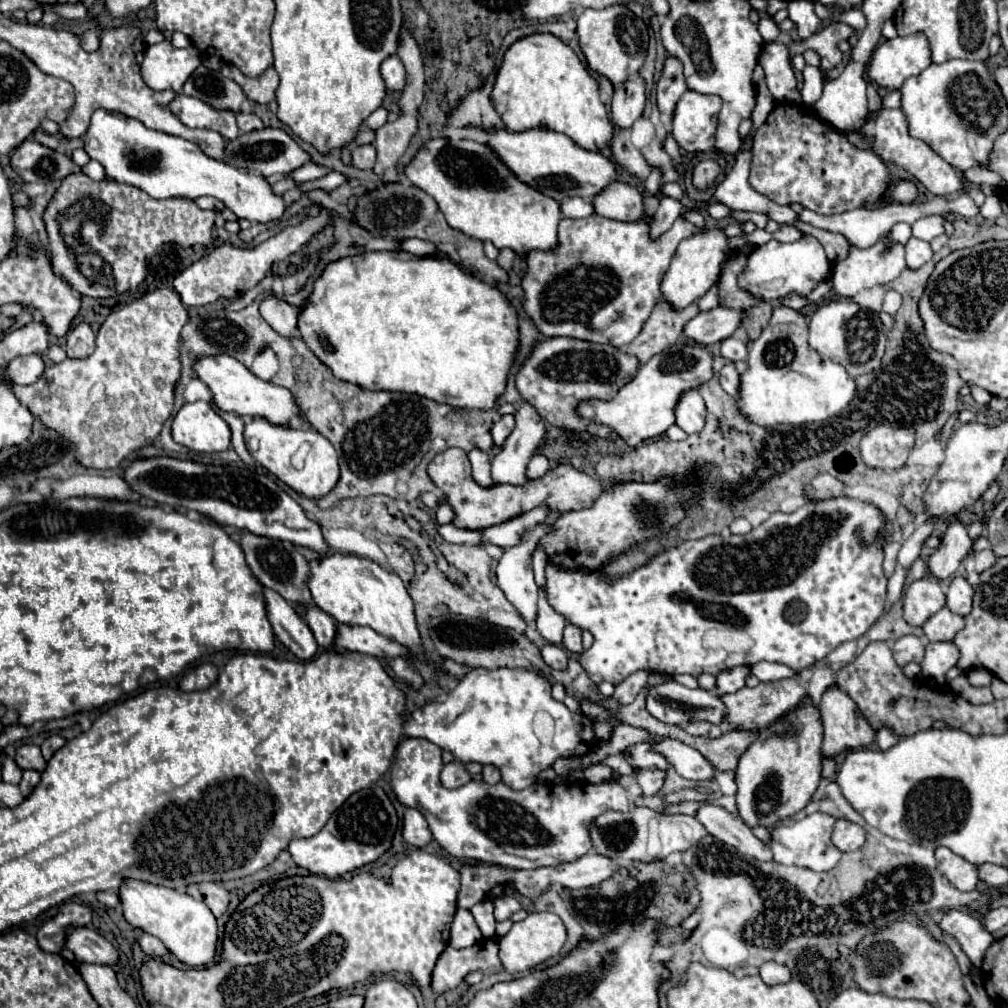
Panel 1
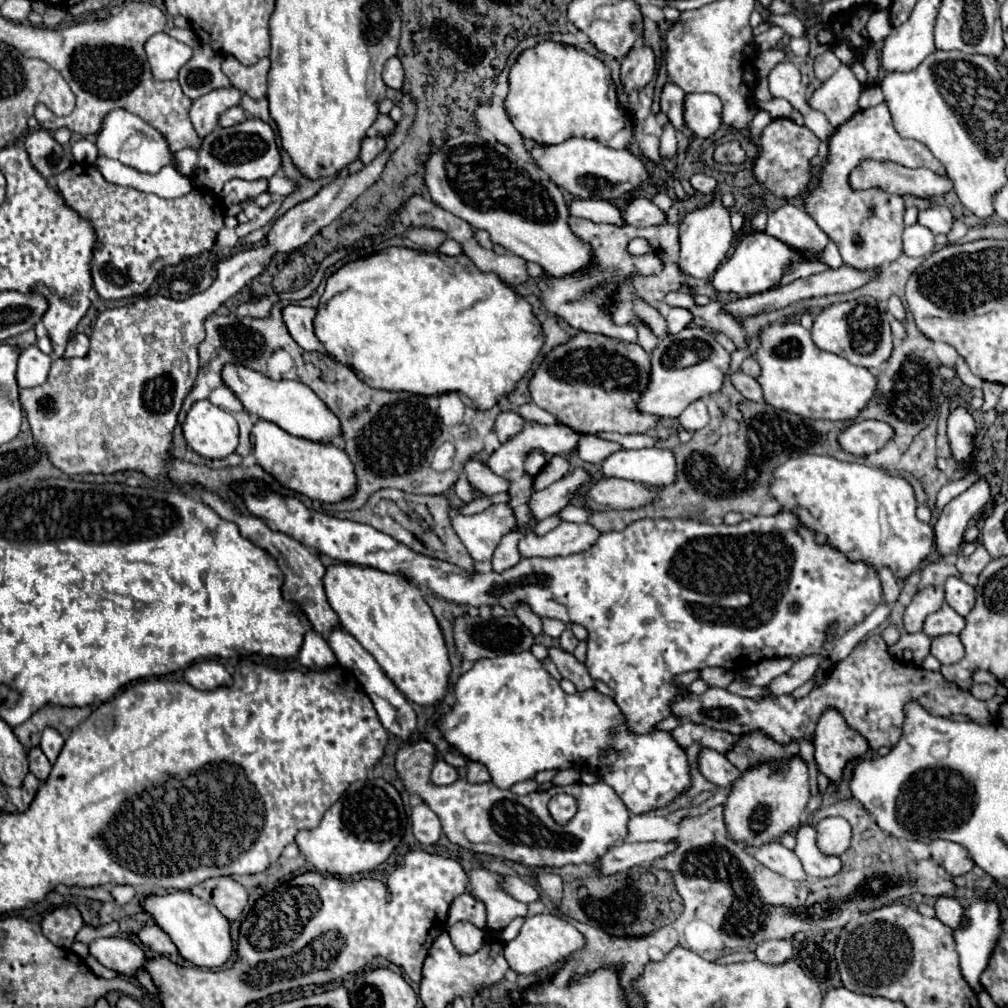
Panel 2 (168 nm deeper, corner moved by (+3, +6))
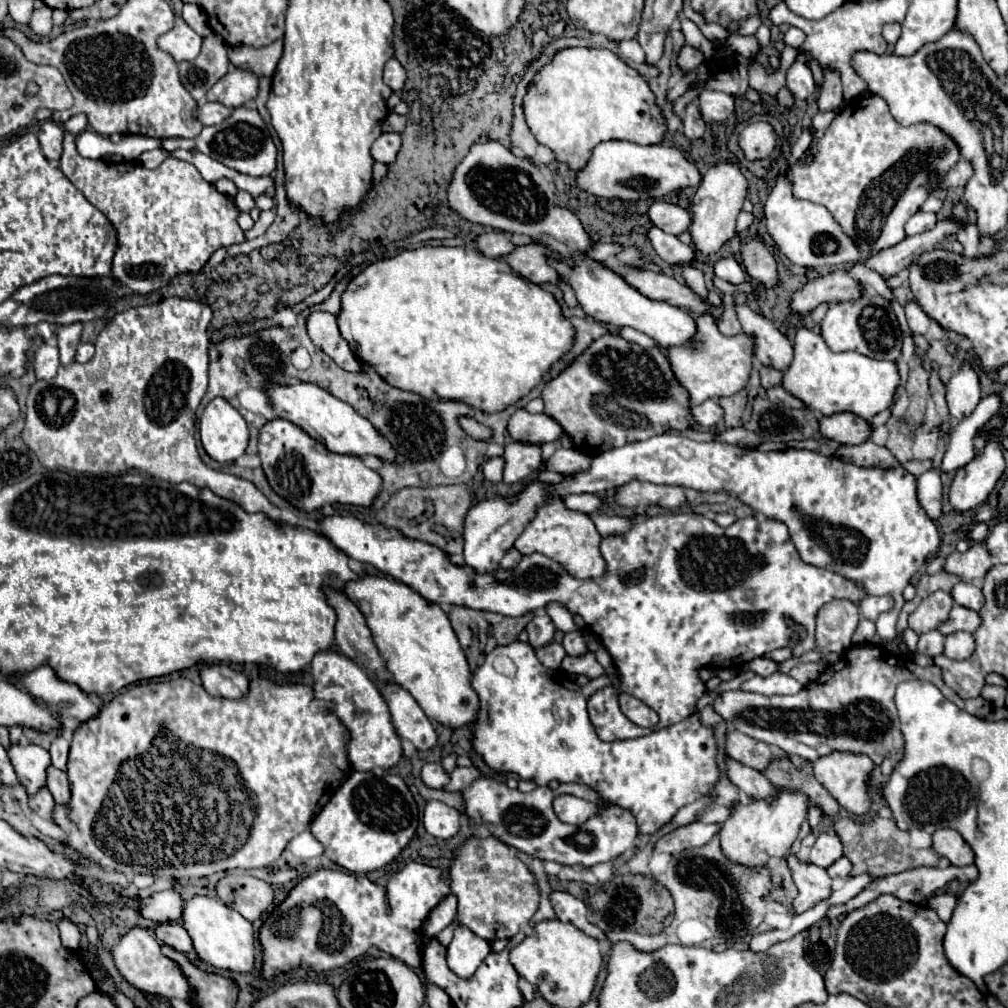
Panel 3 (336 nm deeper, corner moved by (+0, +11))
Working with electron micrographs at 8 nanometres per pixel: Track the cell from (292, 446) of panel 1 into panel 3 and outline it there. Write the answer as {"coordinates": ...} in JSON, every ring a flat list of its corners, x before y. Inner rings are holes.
{"coordinates":[[272,419,260,429,258,455,270,487,302,511,314,511,326,503,368,507,380,491,380,475,366,467,360,457,328,451,322,443,286,419],[296,459,302,461,304,471,296,471]]}

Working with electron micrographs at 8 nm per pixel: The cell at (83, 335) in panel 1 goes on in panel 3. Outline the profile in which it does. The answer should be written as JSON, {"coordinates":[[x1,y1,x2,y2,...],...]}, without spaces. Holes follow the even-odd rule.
{"coordinates":[[80,343,76,349,76,361,78,363,86,363,94,357,94,345,92,343]]}

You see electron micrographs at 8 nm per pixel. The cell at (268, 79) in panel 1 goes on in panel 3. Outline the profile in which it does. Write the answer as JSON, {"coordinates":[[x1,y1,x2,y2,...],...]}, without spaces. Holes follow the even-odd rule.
{"coordinates":[[282,39,260,49,246,47,246,45,228,47,230,63,238,69,252,71,256,77,272,77,280,57,282,57]]}

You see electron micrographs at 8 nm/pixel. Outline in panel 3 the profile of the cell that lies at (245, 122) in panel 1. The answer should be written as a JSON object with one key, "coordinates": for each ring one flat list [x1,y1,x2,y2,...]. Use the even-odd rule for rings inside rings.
{"coordinates":[[202,101,196,109,196,117,204,123,204,125,218,125,222,123,228,115,232,113,230,107,224,107,222,103,208,103,208,101]]}

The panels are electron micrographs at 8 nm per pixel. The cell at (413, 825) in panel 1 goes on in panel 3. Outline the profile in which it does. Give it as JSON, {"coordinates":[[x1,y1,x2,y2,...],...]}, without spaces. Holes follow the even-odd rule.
{"coordinates":[[428,801,424,807,424,827,432,837,448,839,460,829,460,811,440,801]]}

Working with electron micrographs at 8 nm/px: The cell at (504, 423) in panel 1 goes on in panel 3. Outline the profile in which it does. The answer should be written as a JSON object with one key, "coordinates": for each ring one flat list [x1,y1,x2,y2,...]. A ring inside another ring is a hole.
{"coordinates":[[518,409,508,421,508,433,512,441,522,443,548,443,558,441,562,435,562,427,548,415,534,415,526,409]]}

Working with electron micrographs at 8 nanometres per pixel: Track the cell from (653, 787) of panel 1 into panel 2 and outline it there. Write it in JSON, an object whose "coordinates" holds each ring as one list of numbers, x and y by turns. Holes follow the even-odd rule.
{"coordinates":[[529,650,491,660,477,660,475,666,457,680,453,694,455,706,441,718,439,728,445,740,465,758,485,764,491,774,491,782,497,788,511,788,517,782,533,778,541,770,573,768,577,772,595,774,601,782,615,788,631,814,643,814,653,808,665,808,691,786,691,768,687,764,685,750,675,742,671,732,657,730,645,736,629,736,621,724,621,712,617,712,613,698,603,696,595,688,565,694,559,682,549,676]]}

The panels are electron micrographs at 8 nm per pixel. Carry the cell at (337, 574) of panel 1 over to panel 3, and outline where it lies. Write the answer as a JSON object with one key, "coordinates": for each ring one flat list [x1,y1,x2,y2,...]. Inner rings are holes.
{"coordinates":[[364,573,356,581,344,583,344,593,364,615,394,681,410,691,422,711,452,729,470,725,476,719,478,695,470,685,470,669,464,651,442,607,424,599,412,587,384,575]]}

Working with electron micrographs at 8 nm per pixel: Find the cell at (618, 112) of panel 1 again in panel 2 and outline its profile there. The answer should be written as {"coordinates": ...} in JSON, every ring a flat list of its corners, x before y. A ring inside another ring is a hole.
{"coordinates":[[637,44,629,50,625,60,621,62,621,82,627,94,643,88,655,74,655,54,653,48,645,44]]}

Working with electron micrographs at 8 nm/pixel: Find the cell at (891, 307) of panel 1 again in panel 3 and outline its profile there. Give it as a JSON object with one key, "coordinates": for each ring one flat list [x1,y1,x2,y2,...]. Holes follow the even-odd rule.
{"coordinates":[[908,301,908,303,904,303,904,313,906,313,906,319,908,319,908,325,910,325,912,333,924,335,924,331,926,331,928,325,930,325,930,319,928,319,928,315,920,309,920,305,914,303,914,301]]}

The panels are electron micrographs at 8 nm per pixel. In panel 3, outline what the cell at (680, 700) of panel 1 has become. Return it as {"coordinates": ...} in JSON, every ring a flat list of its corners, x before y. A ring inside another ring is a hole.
{"coordinates":[[868,643,848,649,840,661,826,667,826,671,796,695,760,695,750,691,726,691,714,699,714,711,730,721,740,733,776,745,788,755,816,761,834,749,866,753,874,763,882,763,884,757,902,759,904,735,900,731,898,713,894,707,894,691,898,683,918,679,936,685,942,695,958,705,962,711,984,717,984,699,960,699,942,679,942,671,936,665,918,667,910,657,898,657,888,653,880,645]]}

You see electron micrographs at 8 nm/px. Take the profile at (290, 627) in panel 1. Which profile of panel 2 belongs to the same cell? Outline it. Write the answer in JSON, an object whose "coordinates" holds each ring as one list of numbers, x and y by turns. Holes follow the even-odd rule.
{"coordinates":[[313,630,305,634,305,642,299,652,299,662,313,672,337,666,337,658,331,646,325,640,321,640,321,636,317,636,317,632]]}

